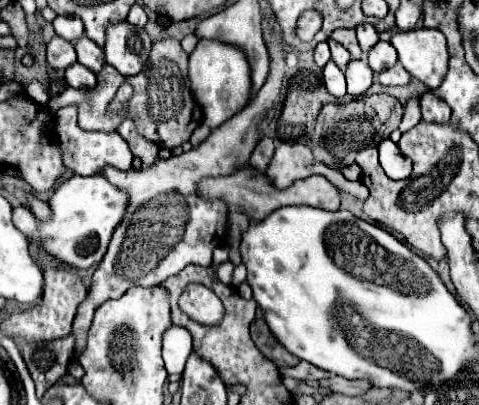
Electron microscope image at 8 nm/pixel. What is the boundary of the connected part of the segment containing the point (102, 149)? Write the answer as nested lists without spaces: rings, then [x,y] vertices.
[[[65,106],[55,114],[55,134],[63,144],[63,164],[75,174],[91,176],[103,166],[113,166],[117,170],[129,170],[133,154],[125,140],[117,132],[85,132],[77,126],[77,106]]]

